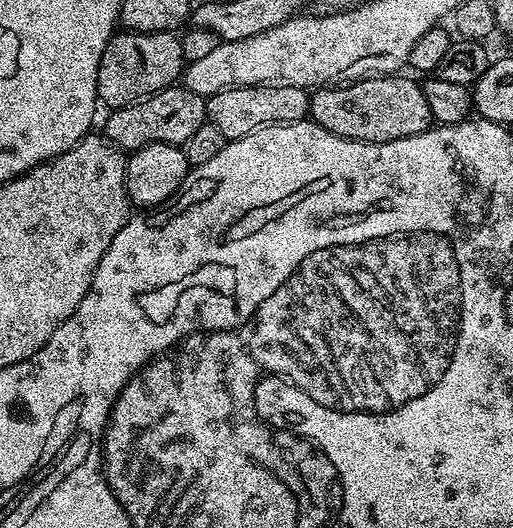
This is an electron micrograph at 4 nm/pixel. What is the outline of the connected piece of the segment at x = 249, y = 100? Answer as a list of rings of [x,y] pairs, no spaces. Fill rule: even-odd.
[[[252,84],[239,86],[231,90],[219,90],[219,94],[208,97],[205,101],[205,115],[208,123],[223,134],[228,142],[238,140],[257,132],[266,124],[293,124],[303,120],[309,114],[310,93],[299,86],[282,84]]]

